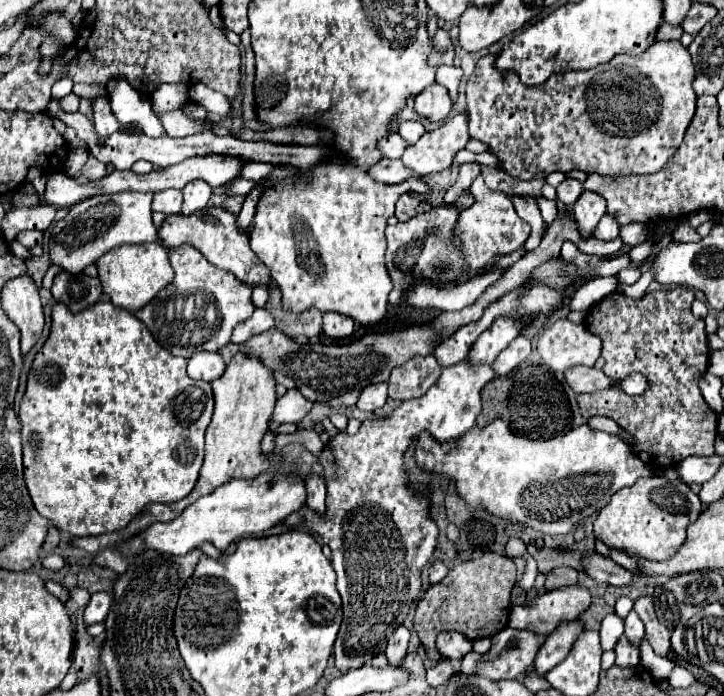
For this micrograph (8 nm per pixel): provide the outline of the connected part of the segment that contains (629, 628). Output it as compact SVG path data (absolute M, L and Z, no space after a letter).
M631 611L625 617L625 637L633 643L639 645L639 641L645 637L645 629L643 629L643 621L639 619L639 615L635 611Z

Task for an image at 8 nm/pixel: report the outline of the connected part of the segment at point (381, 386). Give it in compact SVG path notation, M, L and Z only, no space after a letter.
M373 383L361 391L359 401L357 401L357 409L373 413L375 409L383 407L385 401L387 401L387 383Z

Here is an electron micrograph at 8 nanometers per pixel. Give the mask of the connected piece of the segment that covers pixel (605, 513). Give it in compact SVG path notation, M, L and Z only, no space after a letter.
M641 477L633 487L621 489L599 511L593 533L595 539L609 549L625 551L629 557L645 557L649 561L663 561L677 553L687 539L687 525L691 525L703 505L699 497L685 483L671 483L663 477Z

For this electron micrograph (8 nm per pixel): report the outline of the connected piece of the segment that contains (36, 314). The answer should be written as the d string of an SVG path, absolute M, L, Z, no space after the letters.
M29 275L7 281L3 289L3 309L7 317L19 327L21 353L27 355L29 349L39 341L45 325L39 291Z

